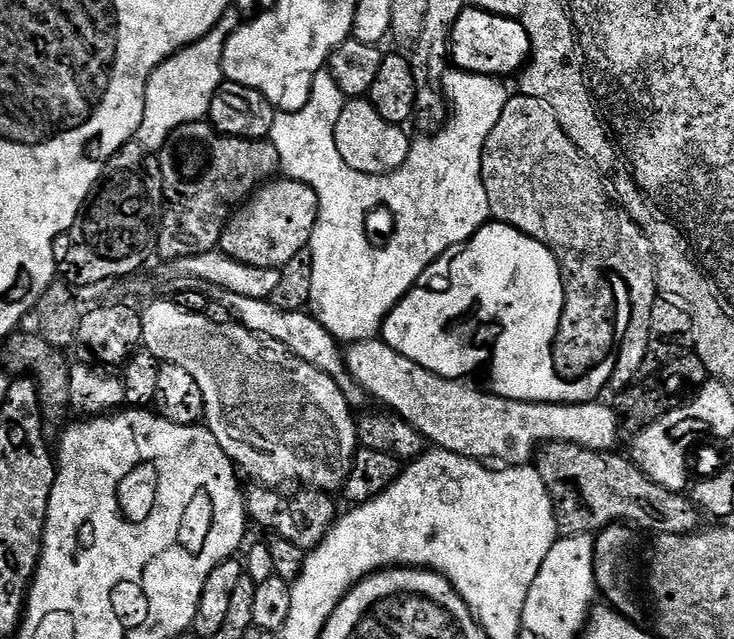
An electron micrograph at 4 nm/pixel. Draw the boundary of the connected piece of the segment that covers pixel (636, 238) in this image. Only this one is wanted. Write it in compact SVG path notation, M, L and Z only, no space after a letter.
M519 94L509 95L498 122L490 130L484 143L480 177L486 186L486 198L490 202L490 208L496 208L496 216L512 220L512 224L524 228L524 232L532 232L532 236L540 236L540 240L549 240L552 244L561 244L564 248L576 248L576 242L580 244L584 240L590 240L590 234L600 236L602 262L610 266L613 272L622 274L622 282L626 282L630 294L630 322L619 337L616 367L612 369L608 388L619 390L629 387L635 381L632 379L635 378L636 371L643 366L644 359L649 359L650 356L650 310L658 299L656 265L644 231L632 221L631 216L617 207L595 167L576 149L574 142L562 130L562 126L546 106L546 102L538 98Z

